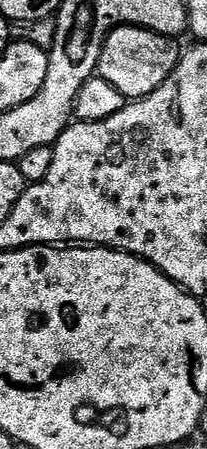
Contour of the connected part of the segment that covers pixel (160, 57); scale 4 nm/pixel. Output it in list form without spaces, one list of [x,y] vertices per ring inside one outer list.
[[[141,26],[115,27],[103,42],[96,73],[128,101],[139,101],[168,79],[179,63],[180,47],[172,39]]]

